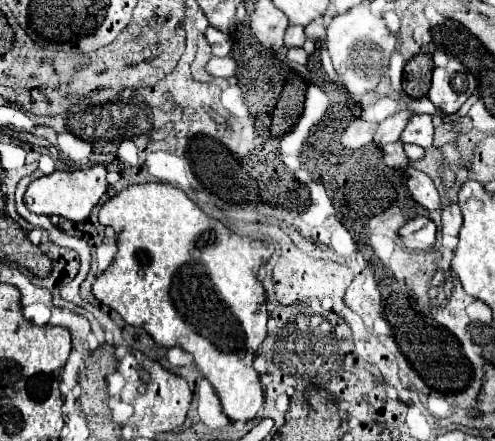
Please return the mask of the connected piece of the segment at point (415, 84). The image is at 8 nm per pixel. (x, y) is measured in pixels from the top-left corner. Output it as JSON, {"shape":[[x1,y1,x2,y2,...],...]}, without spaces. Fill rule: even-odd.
{"shape":[[418,54,412,60,408,60,408,64,404,68,404,76,402,76,404,92,410,98,426,96,428,88,430,88,432,70,434,70,434,62,432,62,432,56,428,56,428,54]]}

